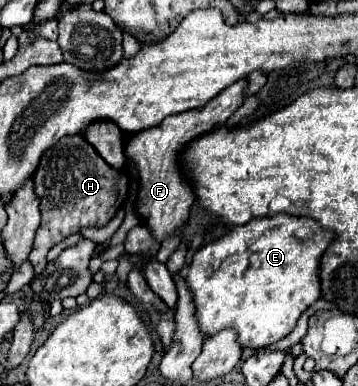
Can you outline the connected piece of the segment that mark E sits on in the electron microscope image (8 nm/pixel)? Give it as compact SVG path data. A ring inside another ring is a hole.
M279 213L275 217L251 219L247 225L233 227L227 235L201 247L193 255L193 261L185 273L185 281L191 289L193 305L195 305L195 319L203 335L209 337L221 329L235 329L237 343L243 349L263 349L287 337L295 329L305 309L321 297L319 275L317 275L319 259L323 251L327 249L327 245L331 243L331 239L333 239L331 231L325 231L313 219L291 217L287 213ZM299 227L311 227L313 235L307 241L297 239L295 231Z

